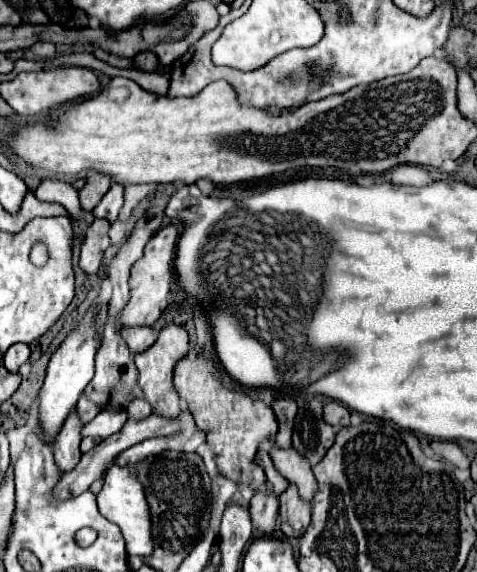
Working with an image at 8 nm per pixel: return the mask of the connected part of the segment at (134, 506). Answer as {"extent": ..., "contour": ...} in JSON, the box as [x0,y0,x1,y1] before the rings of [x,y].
{"extent":[96,466,152,556],"contour":[[[112,466],[108,468],[106,476],[104,476],[104,486],[96,496],[98,500],[98,508],[100,514],[104,518],[108,518],[110,522],[118,524],[122,530],[122,536],[126,540],[126,550],[138,556],[150,556],[152,552],[152,532],[150,532],[150,512],[148,512],[148,504],[146,504],[146,496],[144,496],[144,488],[142,484],[138,484],[138,480],[134,478],[134,472],[130,466]]]}

